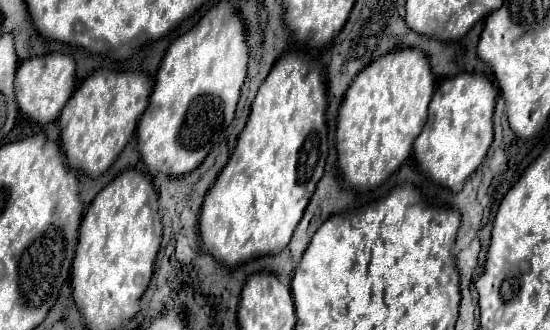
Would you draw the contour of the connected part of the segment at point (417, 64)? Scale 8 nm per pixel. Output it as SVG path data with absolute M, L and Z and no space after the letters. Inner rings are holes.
M400 48L388 52L366 66L356 80L350 84L344 102L338 114L338 130L336 130L336 150L338 150L338 166L342 172L343 184L348 190L360 190L378 186L386 178L400 168L411 155L414 140L418 138L426 118L428 104L434 94L434 76L428 64L428 58L418 48Z

